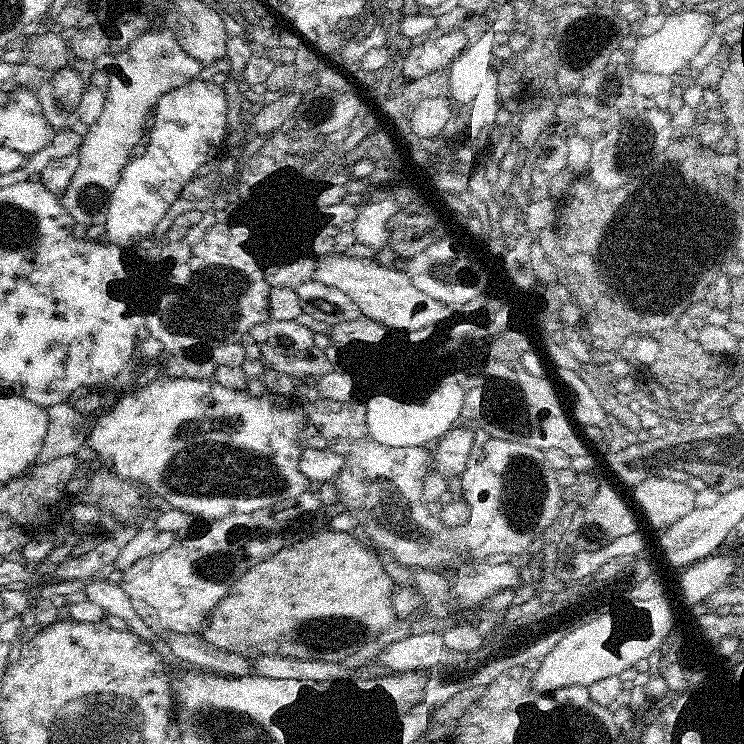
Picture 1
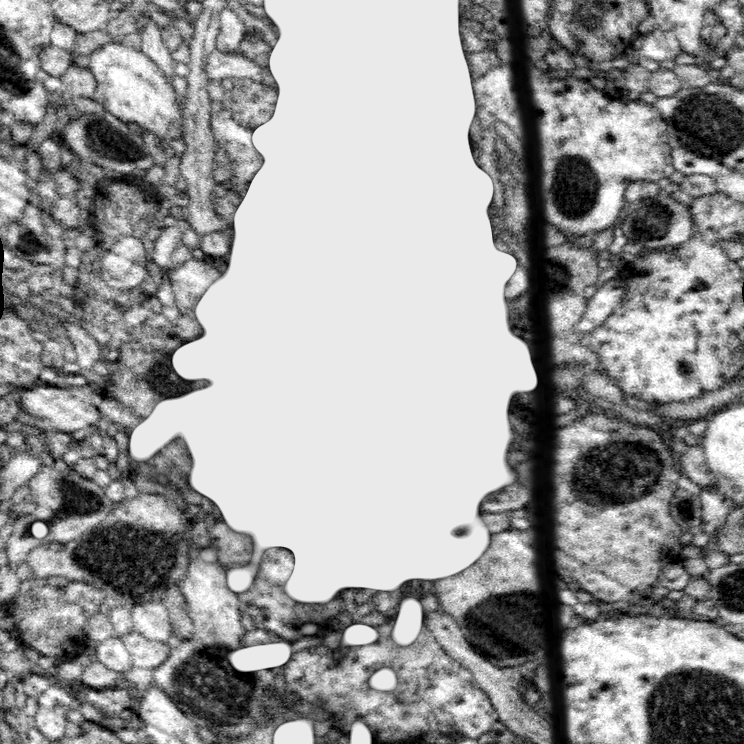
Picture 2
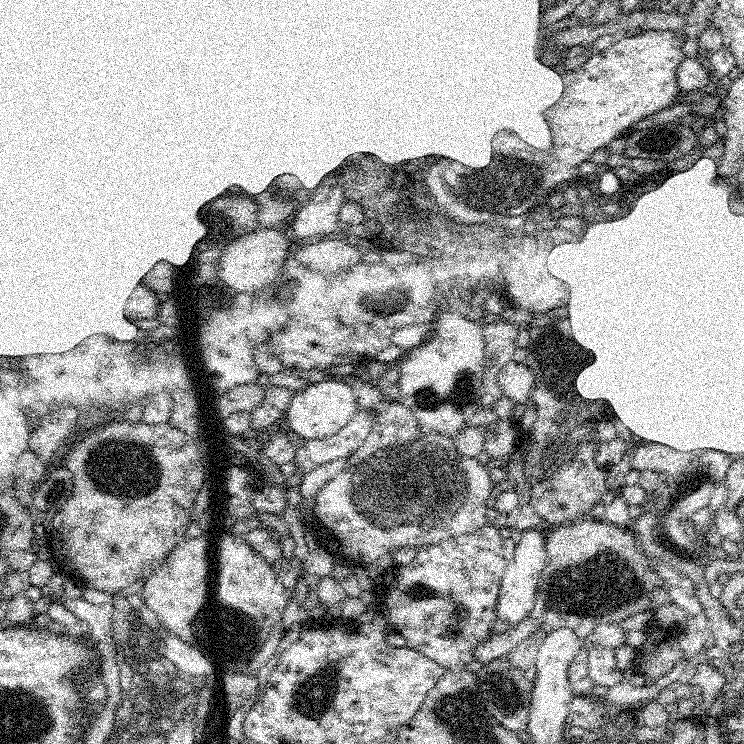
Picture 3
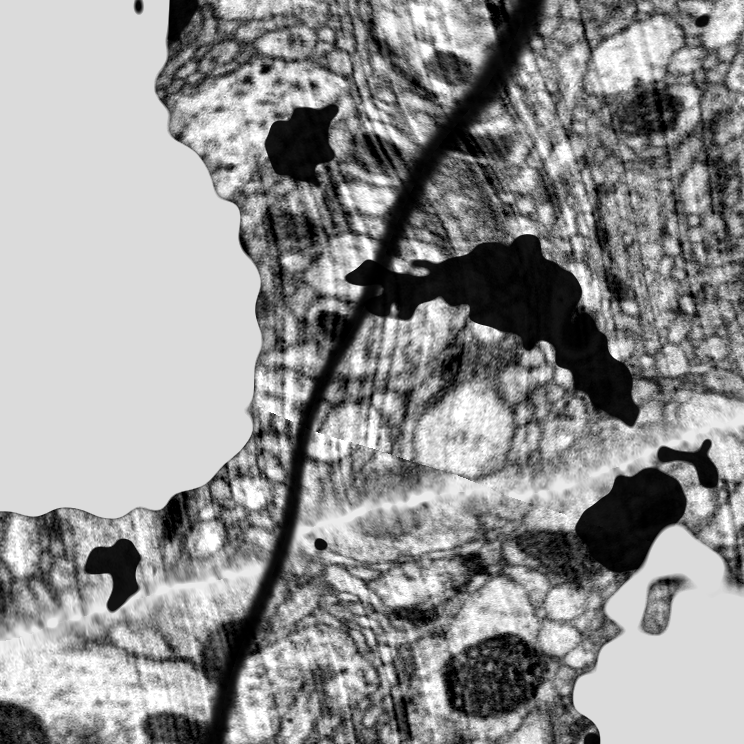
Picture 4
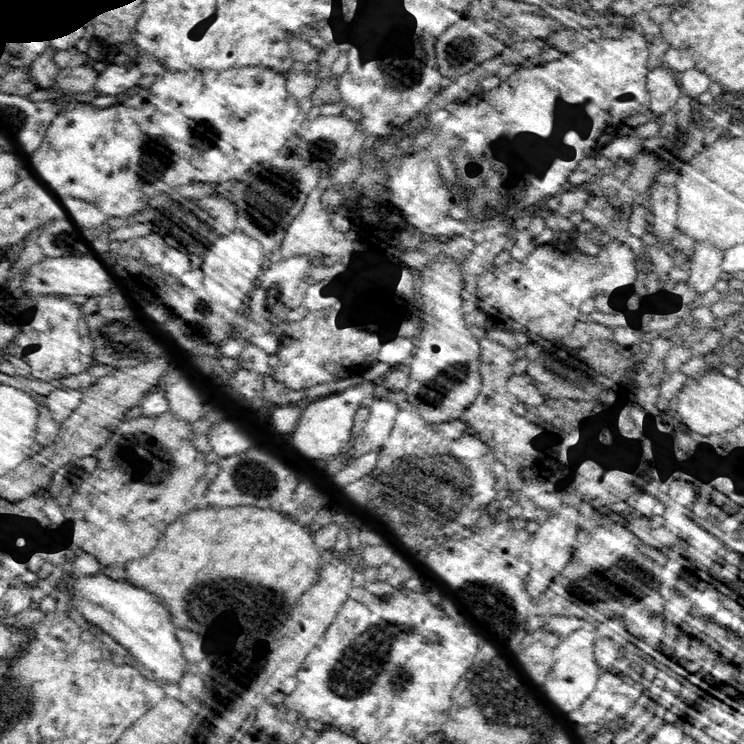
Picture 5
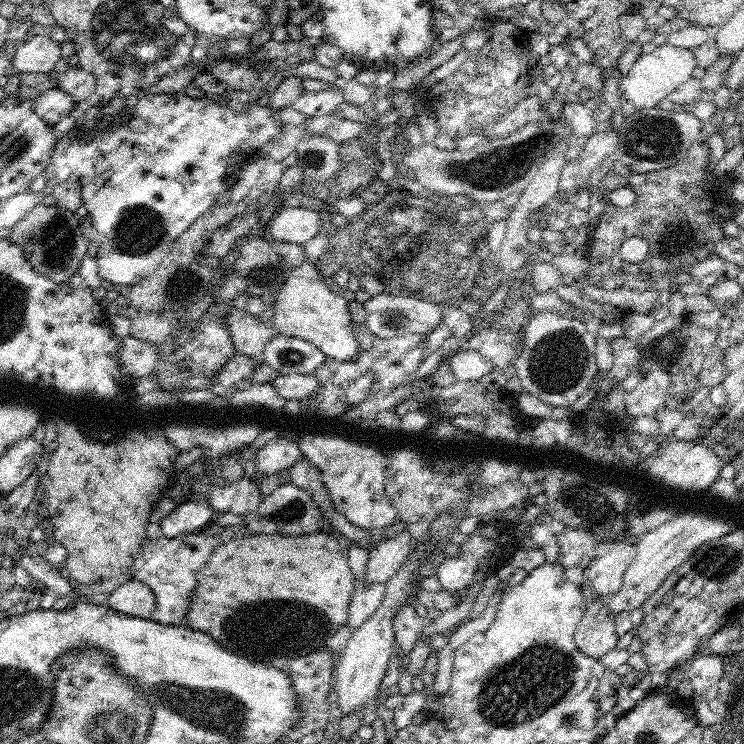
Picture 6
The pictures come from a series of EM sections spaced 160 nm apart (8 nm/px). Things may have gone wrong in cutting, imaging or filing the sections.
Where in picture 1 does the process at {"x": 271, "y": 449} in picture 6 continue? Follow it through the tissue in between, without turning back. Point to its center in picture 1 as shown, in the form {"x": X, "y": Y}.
{"x": 322, "y": 466}

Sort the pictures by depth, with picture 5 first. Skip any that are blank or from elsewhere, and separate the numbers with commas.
5, 3, 2, 4, 6, 1

